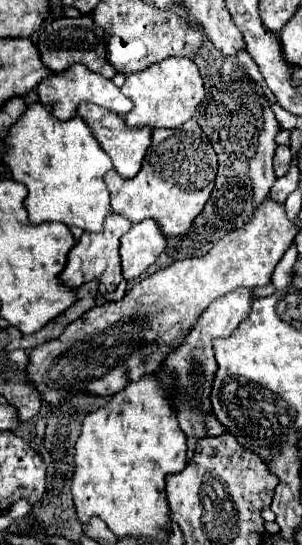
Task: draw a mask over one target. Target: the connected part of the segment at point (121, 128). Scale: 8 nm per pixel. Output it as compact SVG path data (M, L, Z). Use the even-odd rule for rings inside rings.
M82 103L78 107L78 115L90 125L90 129L94 131L94 137L100 141L102 149L108 153L108 157L112 159L114 163L114 169L130 179L134 177L138 171L140 171L140 165L142 165L142 159L146 155L146 149L150 147L150 141L152 141L152 127L128 127L124 123L124 119L116 113L110 113L108 109L102 109L94 103Z

